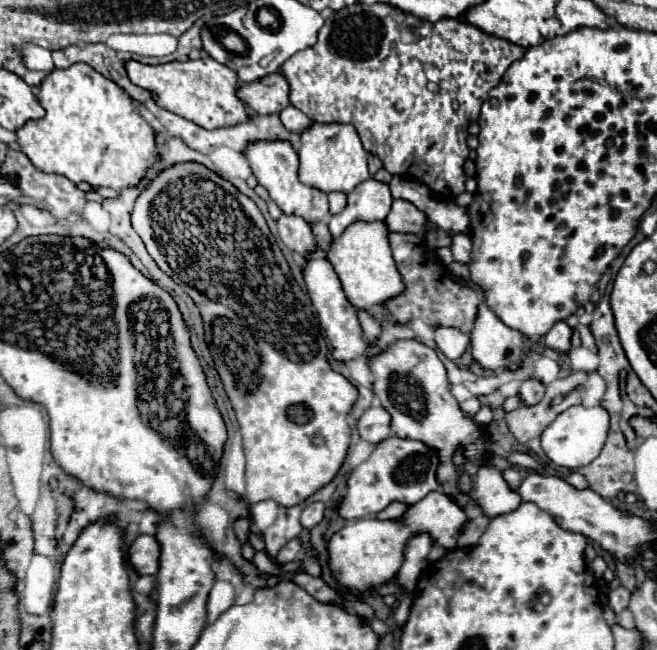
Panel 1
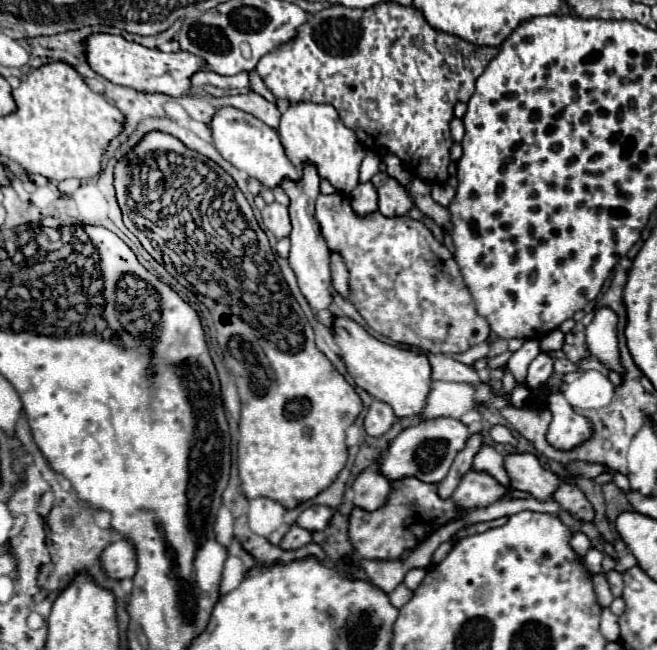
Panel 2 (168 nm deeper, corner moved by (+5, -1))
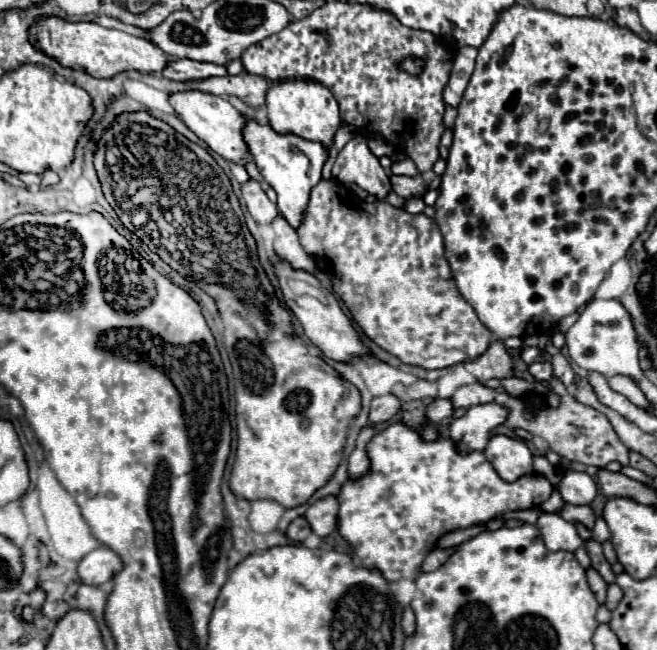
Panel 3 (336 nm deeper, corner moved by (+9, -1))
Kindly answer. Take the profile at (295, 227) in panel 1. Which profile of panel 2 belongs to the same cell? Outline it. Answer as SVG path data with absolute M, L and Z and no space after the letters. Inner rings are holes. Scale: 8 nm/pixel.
M270 203L262 209L262 219L264 225L274 233L276 239L286 239L292 233L292 225L290 225L290 215L288 215L288 207L280 205L280 203Z

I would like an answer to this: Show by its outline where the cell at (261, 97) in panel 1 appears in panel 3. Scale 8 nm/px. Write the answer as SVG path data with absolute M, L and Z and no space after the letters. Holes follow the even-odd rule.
M170 59L168 65L160 71L162 77L174 81L188 81L188 79L204 79L214 75L226 75L226 67L206 61L192 61L192 59Z

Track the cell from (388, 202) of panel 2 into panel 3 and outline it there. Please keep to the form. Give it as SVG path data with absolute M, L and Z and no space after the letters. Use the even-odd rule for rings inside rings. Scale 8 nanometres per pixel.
M362 135L348 141L338 153L332 165L332 177L340 183L356 183L378 199L386 197L390 191L390 177L378 157L368 149Z

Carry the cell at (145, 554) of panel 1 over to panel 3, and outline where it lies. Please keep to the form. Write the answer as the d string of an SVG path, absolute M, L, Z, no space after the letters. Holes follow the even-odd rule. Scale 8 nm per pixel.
M98 547L80 561L80 579L86 585L102 585L110 581L118 569L122 569L120 557L112 549Z

